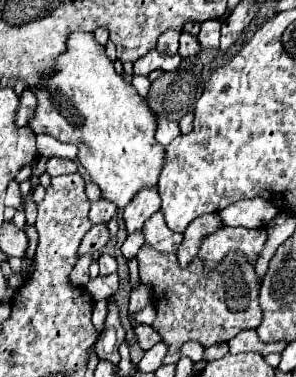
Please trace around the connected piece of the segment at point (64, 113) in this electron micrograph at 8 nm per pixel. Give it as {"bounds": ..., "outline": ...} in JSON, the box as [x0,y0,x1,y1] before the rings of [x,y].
{"bounds":[29,29,167,209],"outline":[[[97,29],[95,39],[93,33],[71,33],[67,53],[63,53],[57,61],[57,73],[45,81],[41,89],[35,89],[37,93],[37,109],[35,117],[29,123],[29,127],[35,133],[47,133],[63,143],[73,143],[79,147],[79,163],[87,169],[93,183],[99,185],[103,191],[103,199],[115,203],[119,209],[129,205],[129,201],[145,187],[157,187],[159,175],[167,163],[165,147],[155,141],[157,131],[157,117],[149,109],[143,97],[137,95],[137,91],[115,73],[113,63],[105,55],[105,47],[109,41],[107,29]]]}

